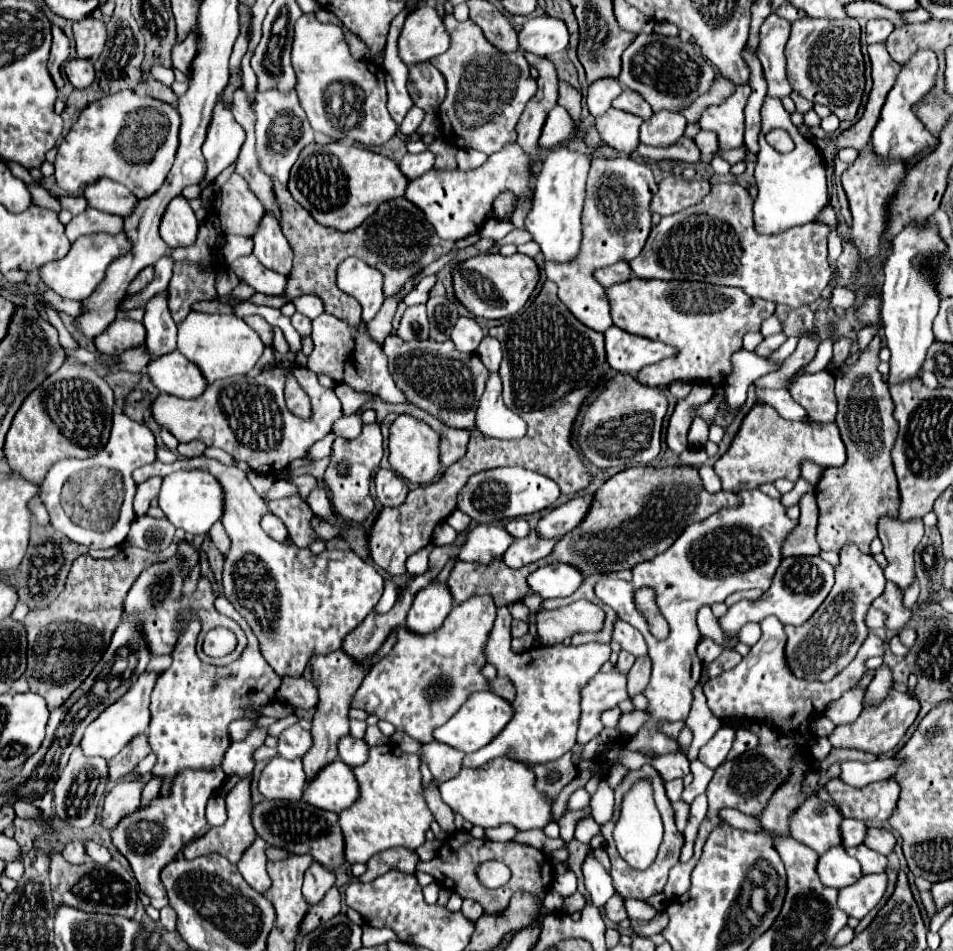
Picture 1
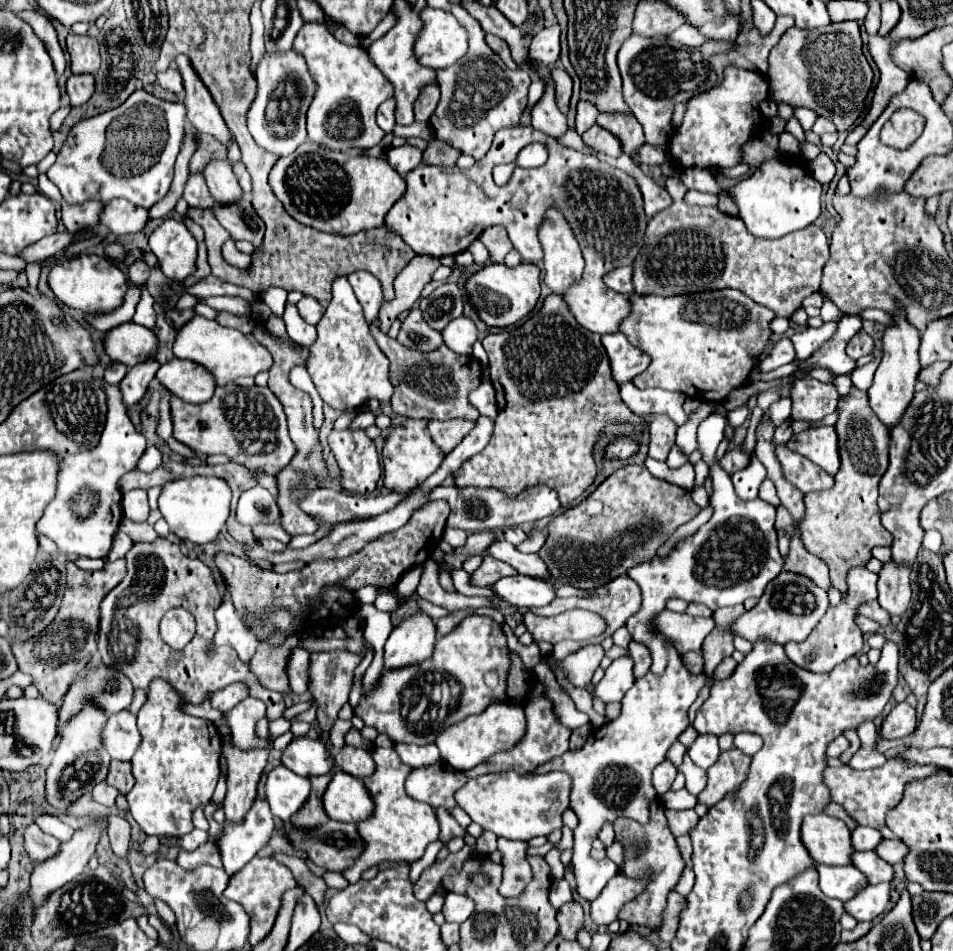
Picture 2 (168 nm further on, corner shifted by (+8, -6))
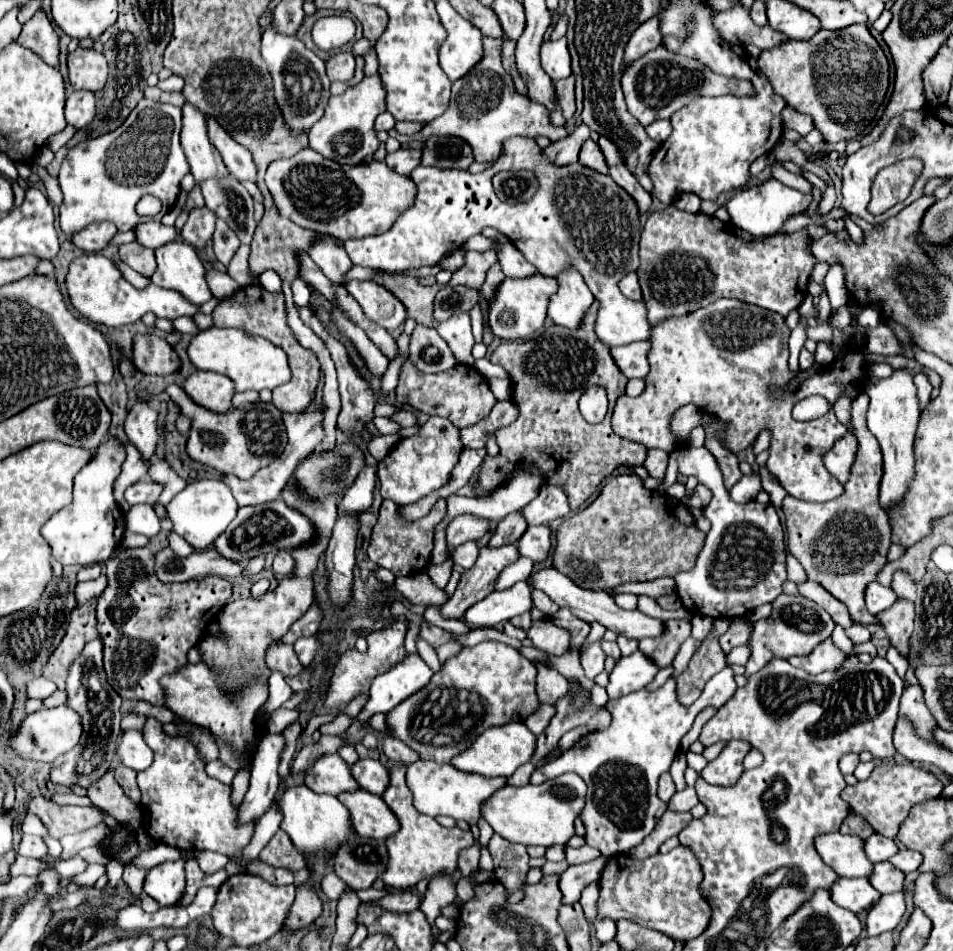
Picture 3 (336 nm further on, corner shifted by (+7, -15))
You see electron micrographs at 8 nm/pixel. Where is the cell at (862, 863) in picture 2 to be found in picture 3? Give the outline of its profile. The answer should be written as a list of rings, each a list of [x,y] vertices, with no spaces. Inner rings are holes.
[[[890,862],[874,864],[874,874],[870,876],[870,884],[880,894],[900,892],[904,888],[904,872],[900,872],[898,868],[894,868]]]

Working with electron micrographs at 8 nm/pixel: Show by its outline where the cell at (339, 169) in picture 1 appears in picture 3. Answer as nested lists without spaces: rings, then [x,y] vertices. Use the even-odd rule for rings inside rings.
[[[310,148],[292,158],[274,160],[266,172],[266,184],[282,216],[302,228],[326,232],[340,240],[384,234],[416,200],[414,180],[392,172],[384,162],[342,166]]]

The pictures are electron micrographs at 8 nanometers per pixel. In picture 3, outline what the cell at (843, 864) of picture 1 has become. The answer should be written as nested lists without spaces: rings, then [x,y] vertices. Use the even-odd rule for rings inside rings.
[[[840,878],[832,890],[832,900],[836,904],[840,904],[842,908],[860,914],[860,912],[868,912],[878,900],[880,900],[880,892],[870,884],[868,878]]]

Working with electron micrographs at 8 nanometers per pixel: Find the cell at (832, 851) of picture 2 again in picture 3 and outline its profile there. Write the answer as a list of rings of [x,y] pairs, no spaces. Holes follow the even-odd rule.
[[[840,832],[822,834],[816,838],[816,850],[822,860],[842,878],[872,876],[872,862],[866,858],[864,840],[858,836],[844,836]]]

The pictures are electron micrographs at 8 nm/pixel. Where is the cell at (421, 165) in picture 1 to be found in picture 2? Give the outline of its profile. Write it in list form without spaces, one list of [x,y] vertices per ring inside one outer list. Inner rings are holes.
[[[403,145],[403,147],[393,147],[387,155],[387,161],[401,177],[405,177],[409,171],[413,171],[421,163],[421,157],[423,155],[417,147]]]

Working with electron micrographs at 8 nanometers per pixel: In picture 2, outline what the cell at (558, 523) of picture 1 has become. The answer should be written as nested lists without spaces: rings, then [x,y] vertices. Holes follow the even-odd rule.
[[[533,527],[533,529],[527,533],[527,539],[525,539],[521,545],[517,545],[517,549],[519,549],[521,553],[537,553],[537,551],[543,547],[545,539],[547,539],[547,529]]]

